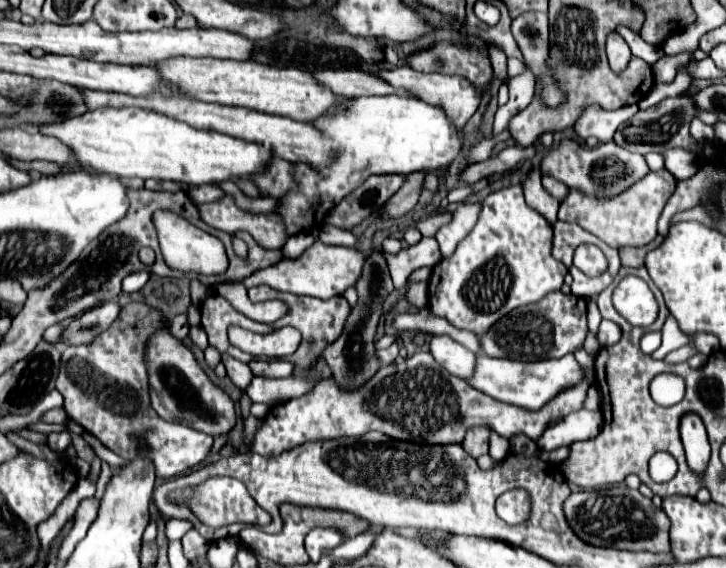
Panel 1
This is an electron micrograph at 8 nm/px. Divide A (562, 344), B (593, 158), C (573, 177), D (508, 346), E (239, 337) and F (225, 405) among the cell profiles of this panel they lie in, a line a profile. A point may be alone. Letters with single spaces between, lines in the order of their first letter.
A D
B C
E
F

